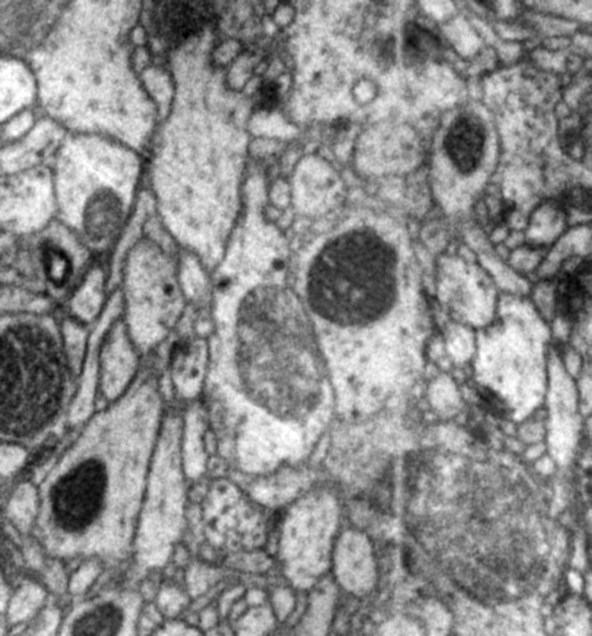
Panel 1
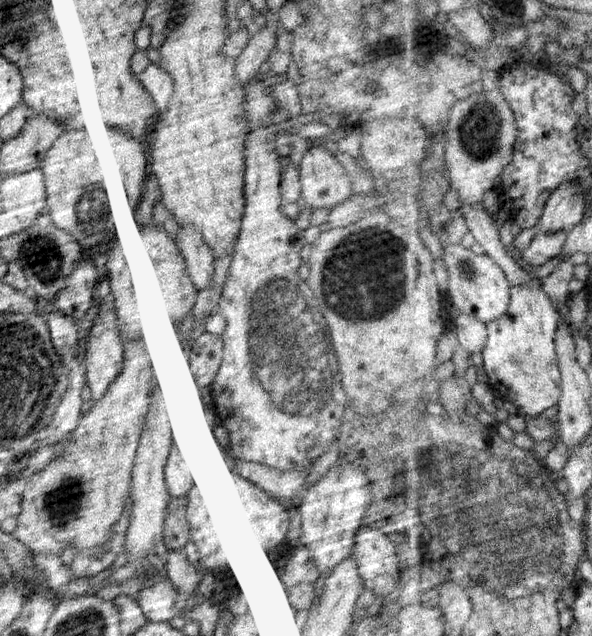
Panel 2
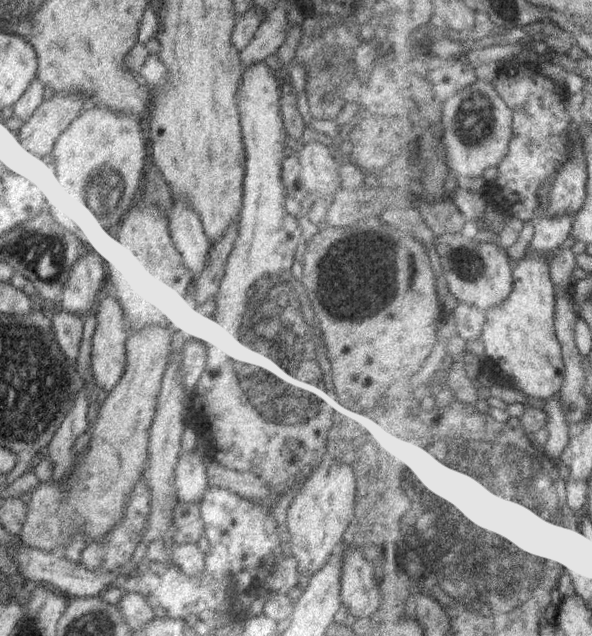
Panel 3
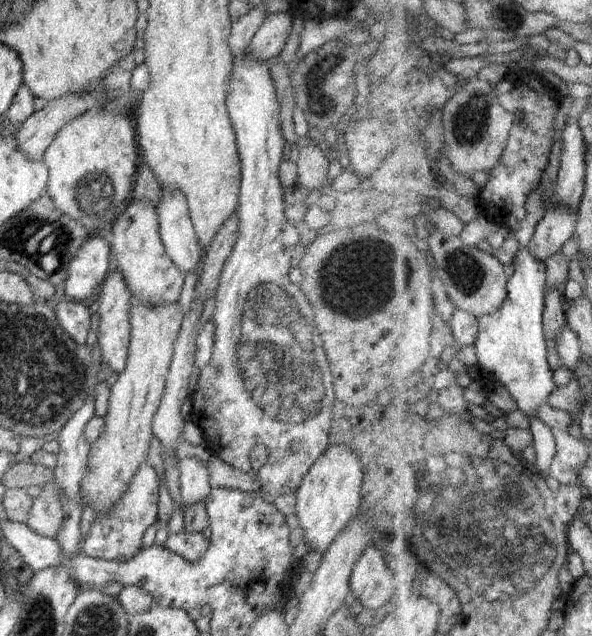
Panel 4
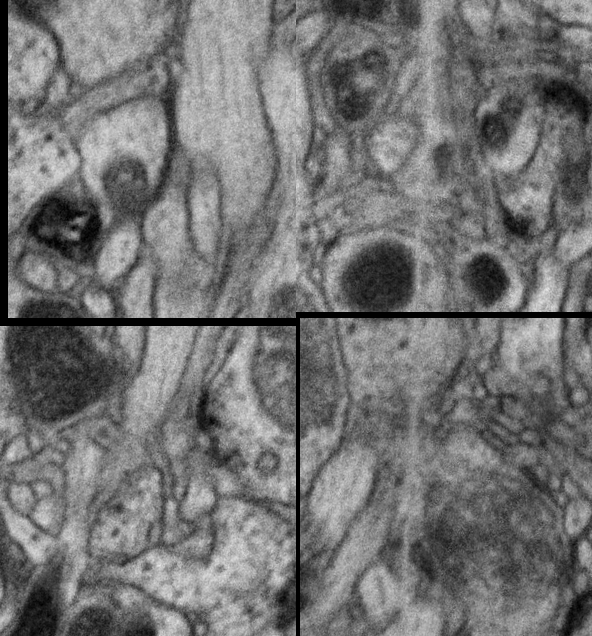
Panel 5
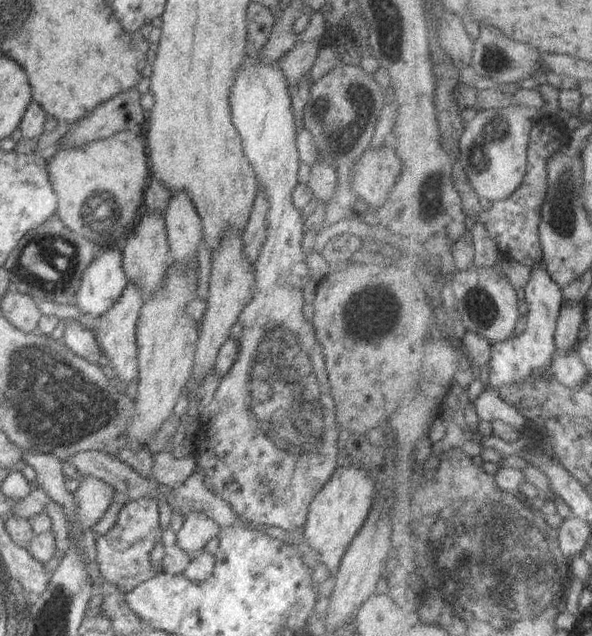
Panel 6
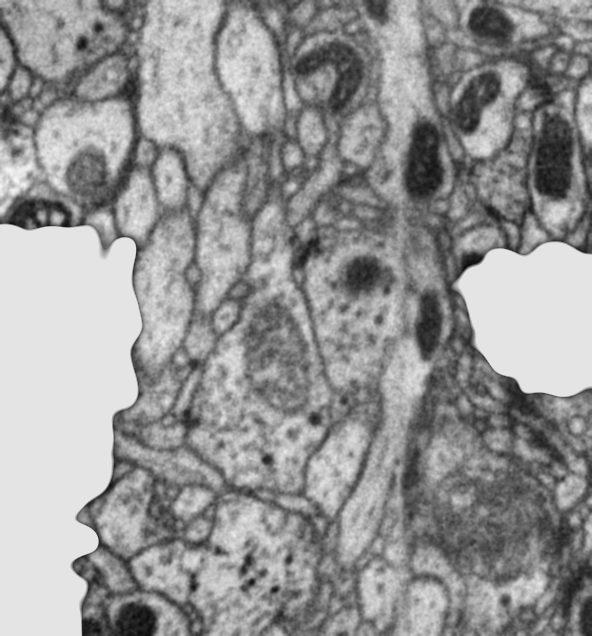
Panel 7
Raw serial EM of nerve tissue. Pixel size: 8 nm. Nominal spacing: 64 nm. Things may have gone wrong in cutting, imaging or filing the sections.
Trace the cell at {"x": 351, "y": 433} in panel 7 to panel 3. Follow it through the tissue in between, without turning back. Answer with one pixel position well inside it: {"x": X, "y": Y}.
{"x": 325, "y": 508}

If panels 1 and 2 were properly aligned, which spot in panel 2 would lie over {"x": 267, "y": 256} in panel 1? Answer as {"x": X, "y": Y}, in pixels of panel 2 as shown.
{"x": 279, "y": 252}

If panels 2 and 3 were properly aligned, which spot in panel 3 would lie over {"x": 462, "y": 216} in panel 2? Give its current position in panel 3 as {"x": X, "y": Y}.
{"x": 457, "y": 213}

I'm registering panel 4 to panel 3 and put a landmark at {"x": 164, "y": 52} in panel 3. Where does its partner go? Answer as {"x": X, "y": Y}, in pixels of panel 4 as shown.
{"x": 157, "y": 62}

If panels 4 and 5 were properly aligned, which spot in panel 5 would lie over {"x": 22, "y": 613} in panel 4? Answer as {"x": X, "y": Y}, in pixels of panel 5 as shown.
{"x": 21, "y": 608}

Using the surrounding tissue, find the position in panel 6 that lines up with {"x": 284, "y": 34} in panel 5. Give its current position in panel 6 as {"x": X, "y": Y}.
{"x": 257, "y": 67}

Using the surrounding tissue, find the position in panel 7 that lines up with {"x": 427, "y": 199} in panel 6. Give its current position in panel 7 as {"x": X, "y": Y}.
{"x": 416, "y": 161}

